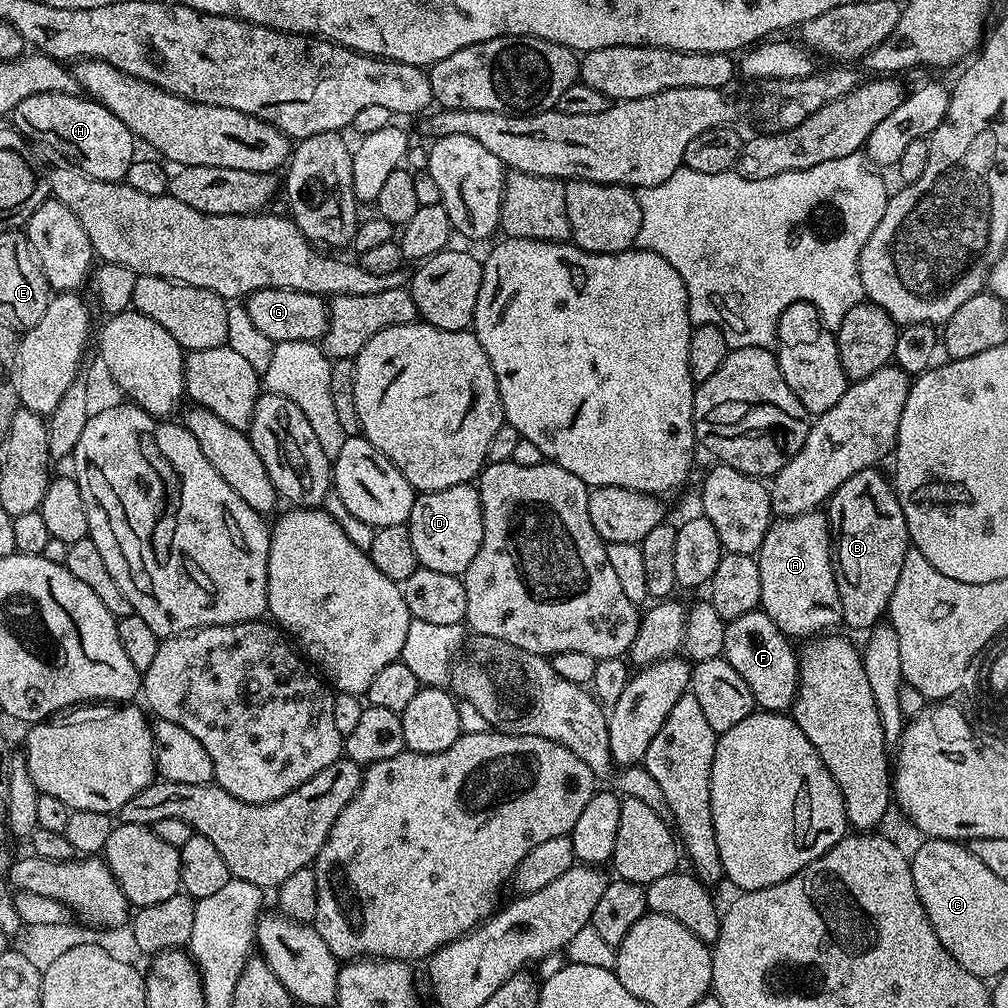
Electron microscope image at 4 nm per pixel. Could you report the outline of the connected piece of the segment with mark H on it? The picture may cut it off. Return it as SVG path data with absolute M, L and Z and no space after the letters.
M34 94L18 102L10 114L10 123L21 136L37 140L65 156L69 165L75 166L95 180L120 182L137 155L131 130L96 100L85 95Z

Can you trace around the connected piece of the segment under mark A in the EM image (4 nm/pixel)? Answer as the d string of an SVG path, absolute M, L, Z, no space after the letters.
M817 502L794 512L773 515L772 526L756 556L758 570L762 576L760 608L785 634L795 634L801 630L812 630L835 621L840 615L838 598L834 590L832 573L832 518L827 503Z

